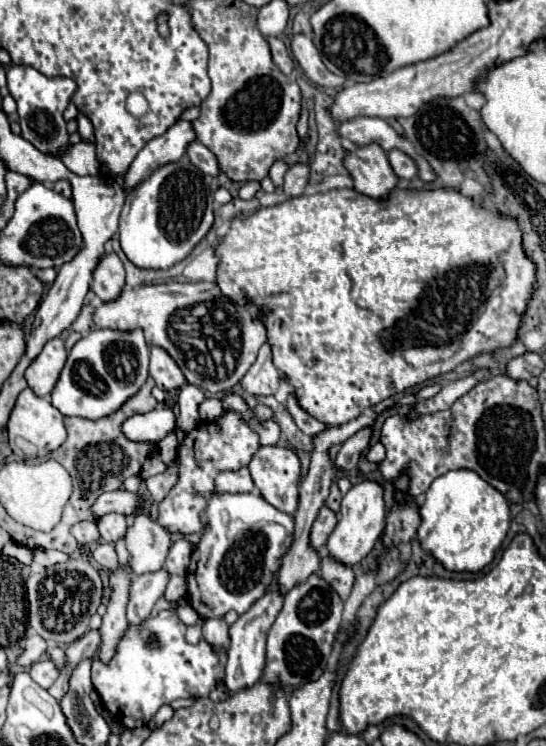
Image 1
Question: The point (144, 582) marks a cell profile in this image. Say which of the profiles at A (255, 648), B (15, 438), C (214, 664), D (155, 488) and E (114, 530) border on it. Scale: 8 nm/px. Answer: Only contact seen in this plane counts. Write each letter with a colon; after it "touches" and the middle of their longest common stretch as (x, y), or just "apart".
A: apart
B: apart
C: touches (141, 622)
D: apart
E: apart

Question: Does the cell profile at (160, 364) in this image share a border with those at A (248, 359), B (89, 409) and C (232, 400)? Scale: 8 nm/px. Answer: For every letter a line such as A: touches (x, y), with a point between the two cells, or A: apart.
A: touches (173, 359)
B: touches (149, 361)
C: apart

